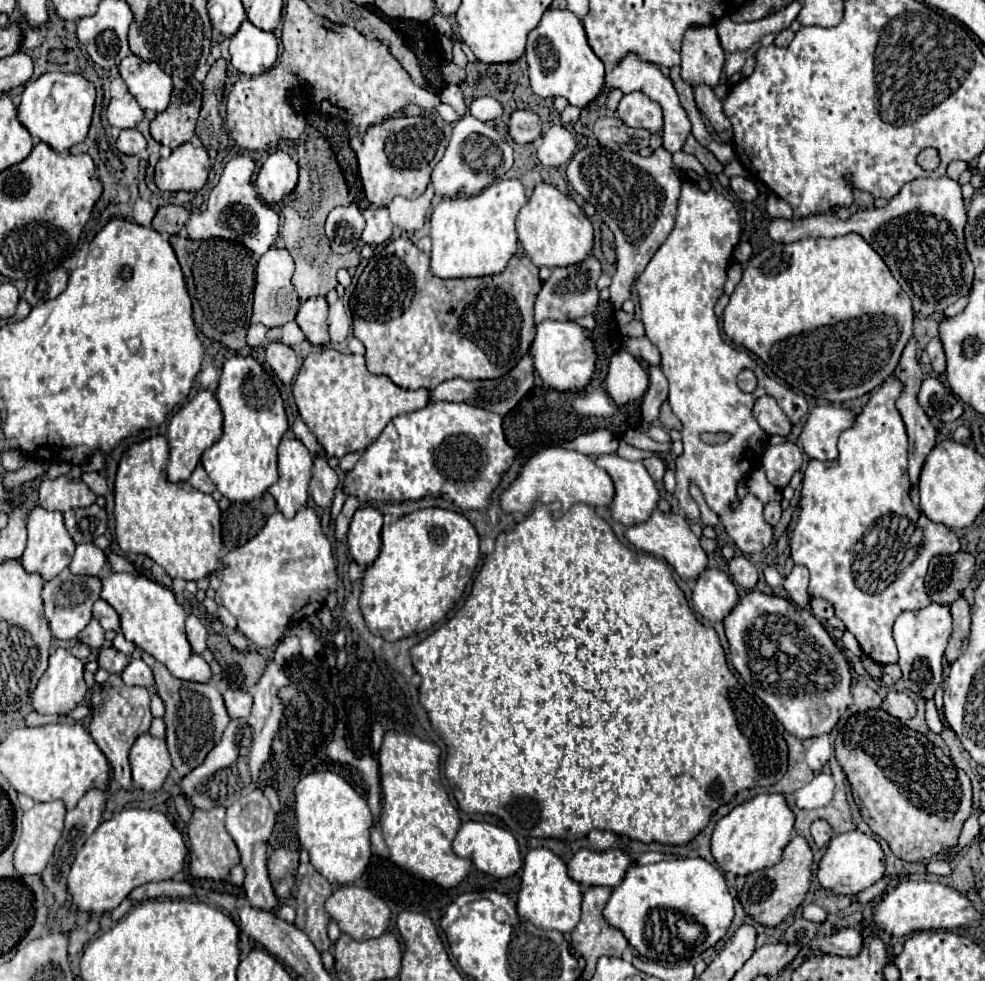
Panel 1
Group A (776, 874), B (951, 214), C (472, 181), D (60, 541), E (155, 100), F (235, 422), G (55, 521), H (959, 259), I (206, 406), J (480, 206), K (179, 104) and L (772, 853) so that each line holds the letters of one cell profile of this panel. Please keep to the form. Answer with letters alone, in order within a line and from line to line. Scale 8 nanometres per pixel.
A
B H
C
D G
E
F
I
J
K
L

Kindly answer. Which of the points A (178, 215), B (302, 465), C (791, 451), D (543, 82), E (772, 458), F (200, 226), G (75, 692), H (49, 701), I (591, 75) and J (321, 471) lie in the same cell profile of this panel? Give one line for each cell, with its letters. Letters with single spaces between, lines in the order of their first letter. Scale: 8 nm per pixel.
A
B
C E
D I
F
G H
J

